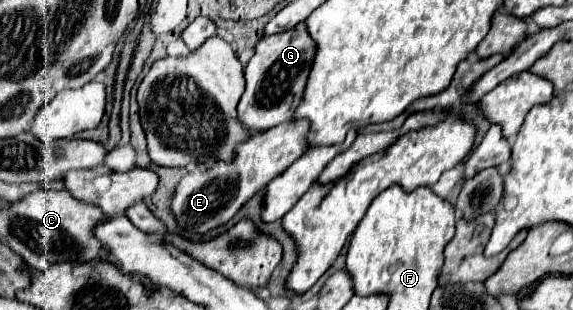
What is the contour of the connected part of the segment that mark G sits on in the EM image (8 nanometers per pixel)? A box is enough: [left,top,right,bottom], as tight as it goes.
[237,23,315,133]

